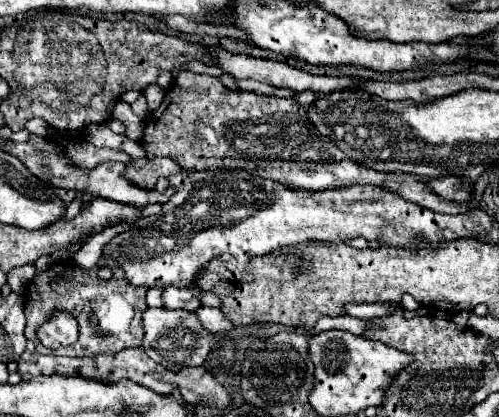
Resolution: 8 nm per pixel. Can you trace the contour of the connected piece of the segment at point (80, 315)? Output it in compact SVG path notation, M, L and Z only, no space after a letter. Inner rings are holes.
M106 254L100 256L98 264L92 270L80 268L74 260L54 262L48 270L36 272L32 282L24 288L24 312L26 312L26 328L24 336L36 344L36 350L42 354L58 354L58 356L98 356L98 354L116 354L124 348L134 348L142 344L142 314L146 306L146 286L130 286L118 262ZM100 266L112 266L114 276L110 280L100 280L96 270ZM54 310L70 312L80 324L80 338L66 348L50 350L38 342L36 328L46 322ZM92 316L100 316L100 322L94 322Z

